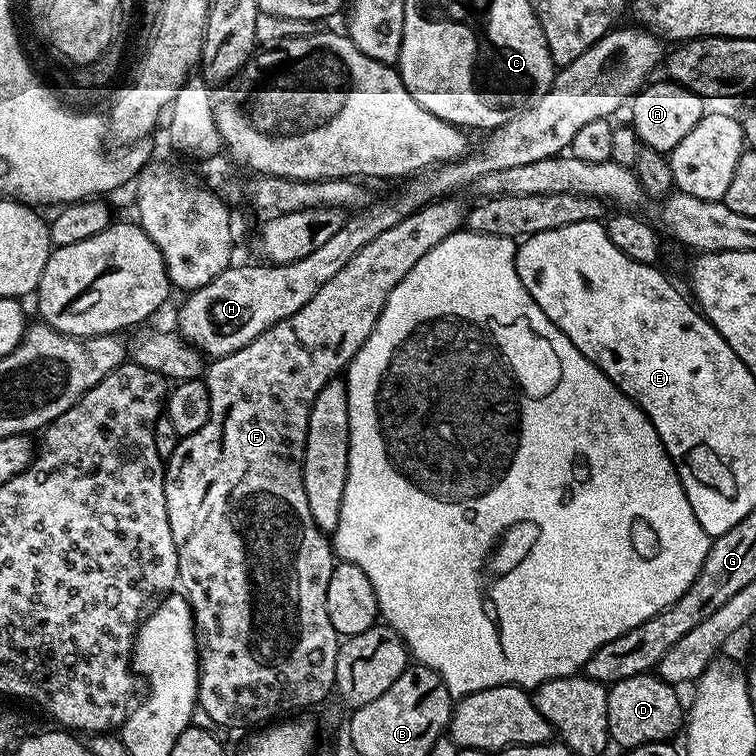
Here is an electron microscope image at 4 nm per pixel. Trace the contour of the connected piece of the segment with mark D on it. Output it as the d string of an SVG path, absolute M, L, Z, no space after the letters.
M655 674L631 676L608 688L608 735L613 745L621 744L624 750L653 744L659 740L668 742L676 731L681 731L686 720L685 705L680 705L680 696L673 685L667 684Z

